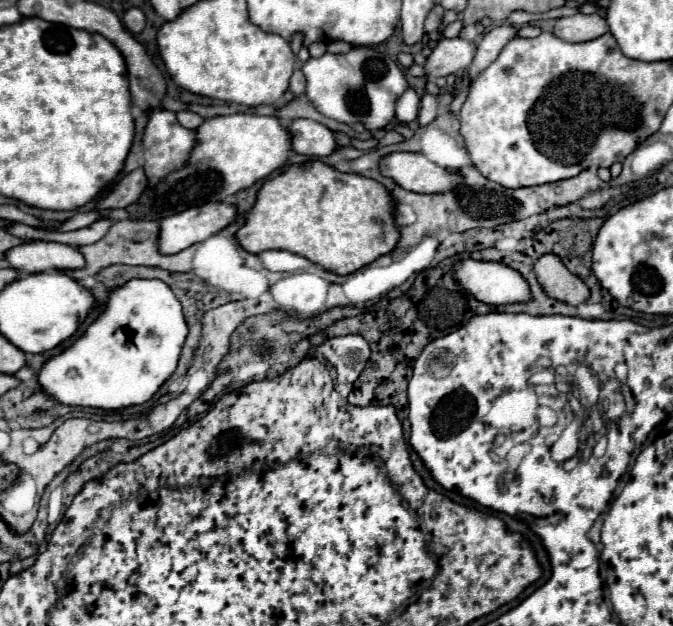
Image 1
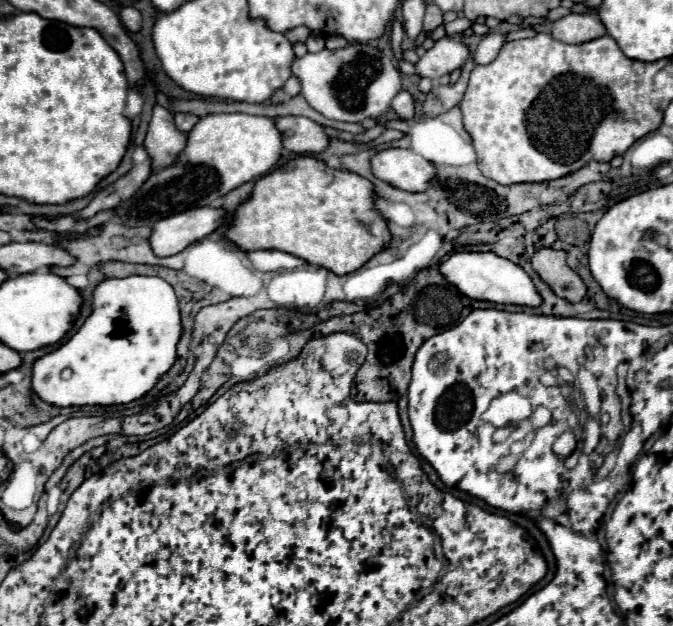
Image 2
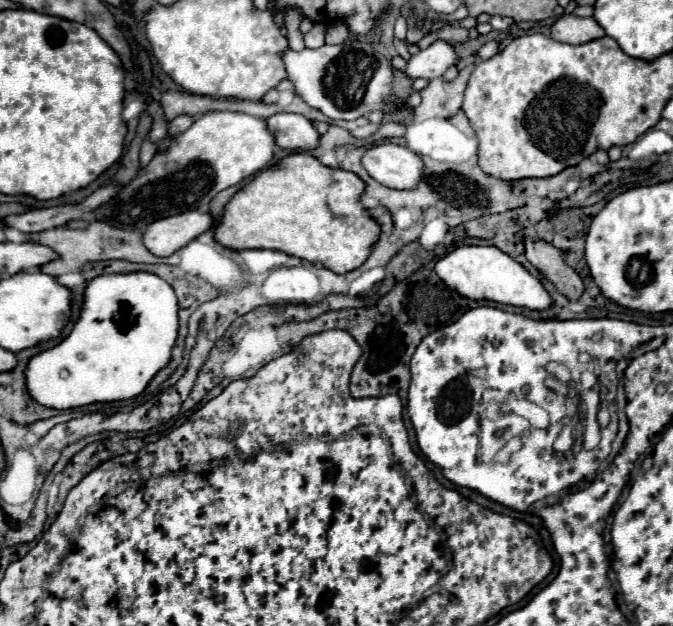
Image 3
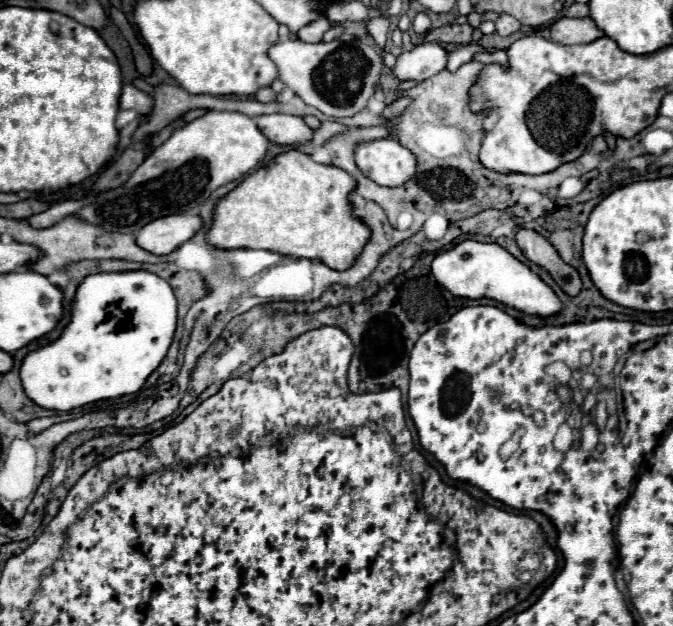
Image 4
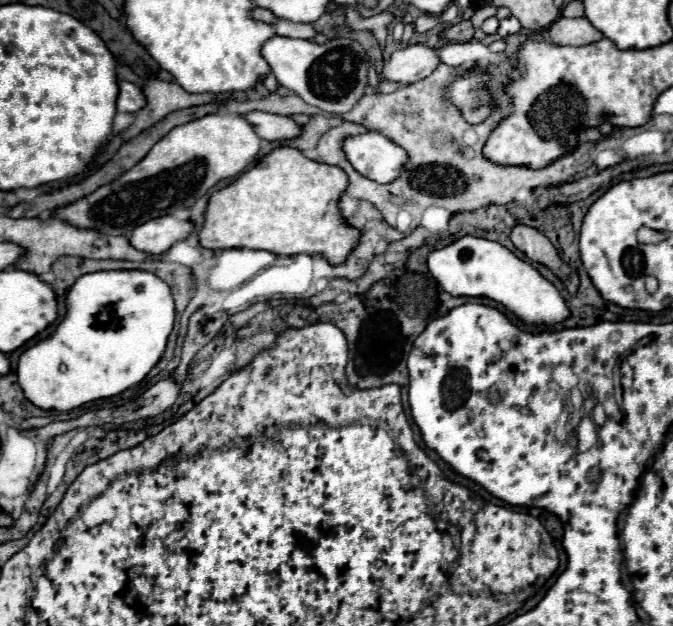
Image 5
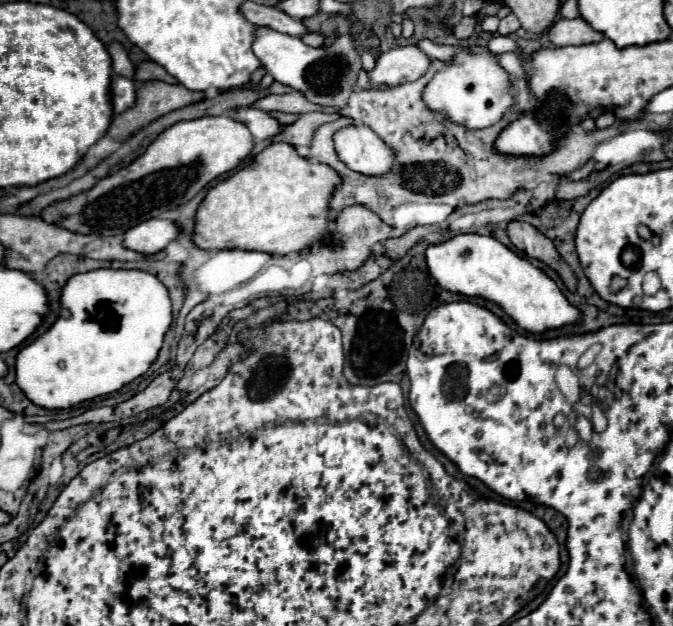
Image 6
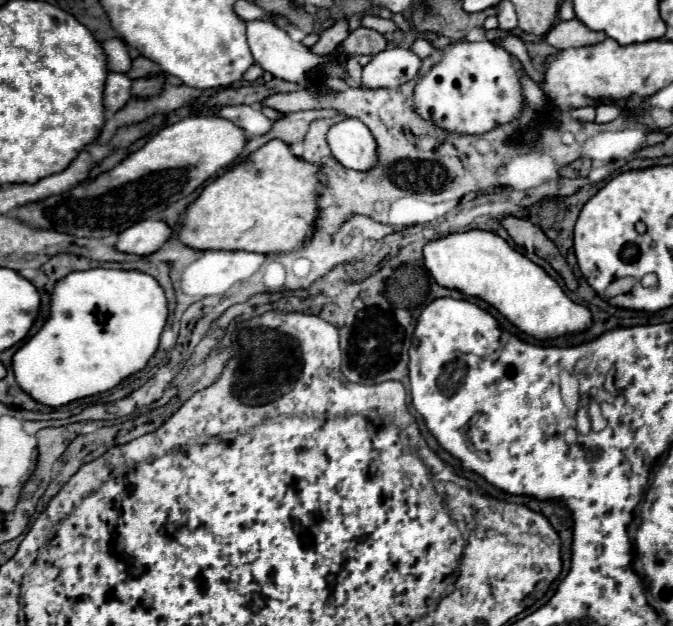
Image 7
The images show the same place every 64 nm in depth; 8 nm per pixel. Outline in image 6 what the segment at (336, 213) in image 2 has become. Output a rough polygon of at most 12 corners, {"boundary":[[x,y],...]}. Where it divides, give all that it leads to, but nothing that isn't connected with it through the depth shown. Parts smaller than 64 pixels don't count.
{"boundary":[[274,142],[212,186],[192,242],[300,252],[338,172]]}

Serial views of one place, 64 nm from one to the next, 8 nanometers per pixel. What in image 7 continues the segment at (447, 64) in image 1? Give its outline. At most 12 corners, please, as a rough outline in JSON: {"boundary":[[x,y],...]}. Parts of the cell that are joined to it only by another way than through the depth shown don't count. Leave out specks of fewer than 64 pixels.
{"boundary":[[388,48],[362,66],[362,88],[396,88],[422,60]]}

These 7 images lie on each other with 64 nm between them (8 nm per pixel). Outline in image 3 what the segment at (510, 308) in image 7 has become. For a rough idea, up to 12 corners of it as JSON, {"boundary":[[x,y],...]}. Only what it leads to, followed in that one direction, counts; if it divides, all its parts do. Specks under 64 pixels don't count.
{"boundary":[[458,246],[434,272],[470,300],[546,310],[542,282],[496,246]]}

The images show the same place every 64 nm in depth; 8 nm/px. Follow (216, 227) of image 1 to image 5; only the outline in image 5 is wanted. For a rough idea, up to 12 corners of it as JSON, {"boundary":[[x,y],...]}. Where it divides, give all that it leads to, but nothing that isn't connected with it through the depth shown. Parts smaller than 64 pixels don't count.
{"boundary":[[162,216],[128,238],[134,248],[162,254],[184,240],[192,222]]}

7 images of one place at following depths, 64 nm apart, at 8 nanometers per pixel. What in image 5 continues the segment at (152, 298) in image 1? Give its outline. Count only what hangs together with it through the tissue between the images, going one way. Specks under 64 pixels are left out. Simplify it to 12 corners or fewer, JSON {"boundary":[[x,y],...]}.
{"boundary":[[144,270],[80,276],[18,360],[24,396],[72,410],[140,384],[174,326]]}

